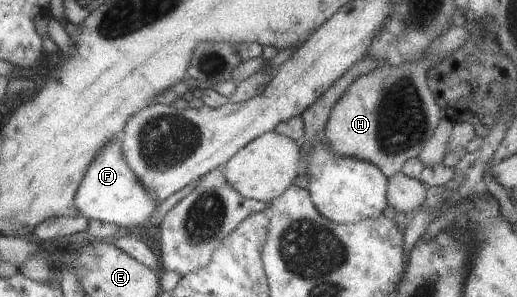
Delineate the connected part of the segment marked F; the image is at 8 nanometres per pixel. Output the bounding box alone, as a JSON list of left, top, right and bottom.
[72,137,159,228]

